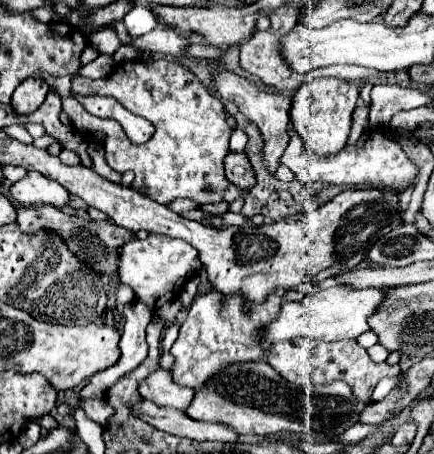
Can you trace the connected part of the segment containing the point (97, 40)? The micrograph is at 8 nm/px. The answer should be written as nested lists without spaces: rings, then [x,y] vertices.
[[[101,29],[95,35],[89,37],[89,45],[93,45],[95,49],[99,49],[99,53],[107,53],[113,55],[117,47],[121,47],[121,39],[117,37],[115,29]]]

